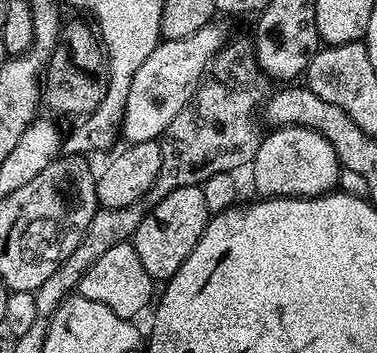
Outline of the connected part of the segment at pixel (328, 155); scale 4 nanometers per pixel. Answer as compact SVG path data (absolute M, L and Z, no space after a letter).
M276 127L268 132L268 135L264 134L260 138L255 159L249 164L256 196L264 199L316 199L319 195L326 195L338 188L341 170L339 158L325 137L308 127Z

